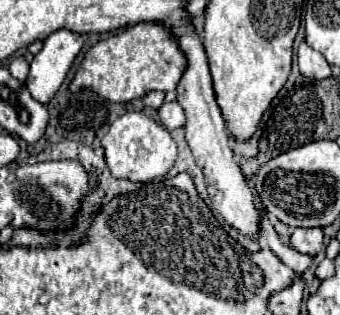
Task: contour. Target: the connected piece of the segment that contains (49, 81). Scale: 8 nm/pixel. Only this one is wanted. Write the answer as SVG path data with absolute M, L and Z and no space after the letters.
M56 30L44 40L44 48L34 56L30 64L30 76L26 86L34 100L48 104L64 82L74 58L84 44L84 34L72 30Z

